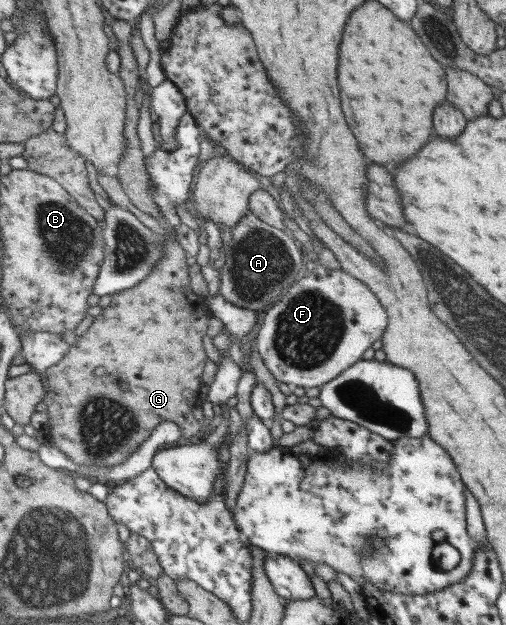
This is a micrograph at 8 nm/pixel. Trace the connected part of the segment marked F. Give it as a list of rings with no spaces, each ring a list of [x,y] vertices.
[[[324,266],[293,284],[281,301],[262,313],[261,319],[263,323],[258,330],[257,349],[266,368],[277,381],[303,389],[322,388],[361,361],[363,353],[383,337],[389,323],[388,310],[385,311],[380,299],[363,281],[343,269],[329,270]]]

